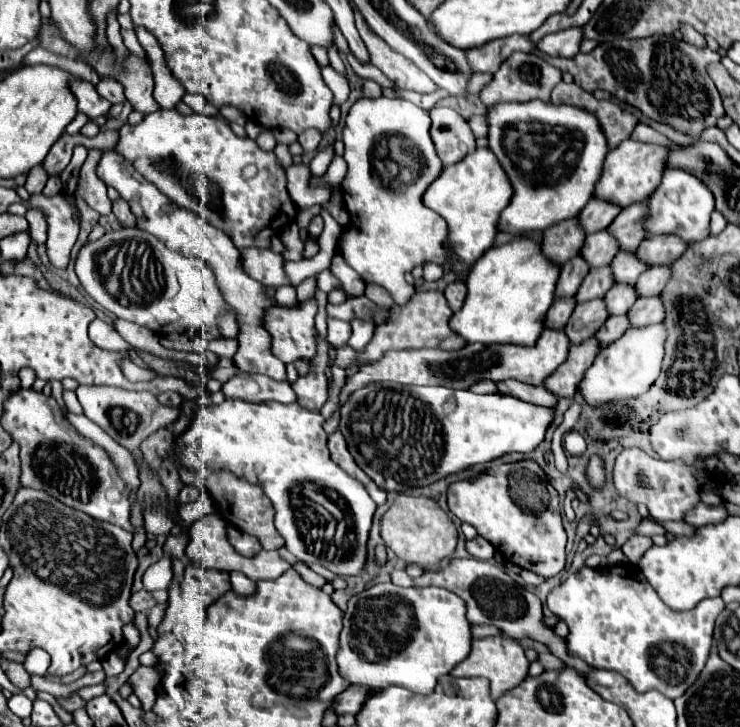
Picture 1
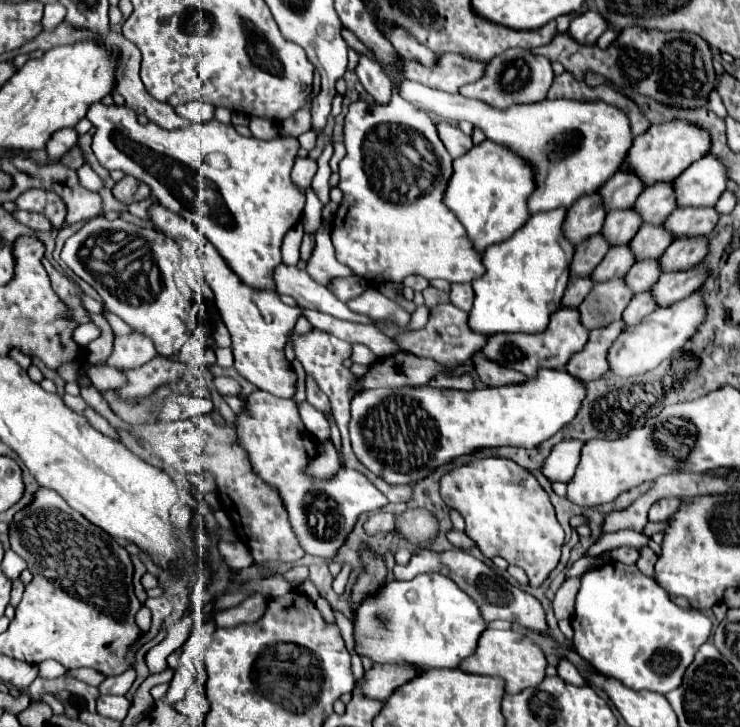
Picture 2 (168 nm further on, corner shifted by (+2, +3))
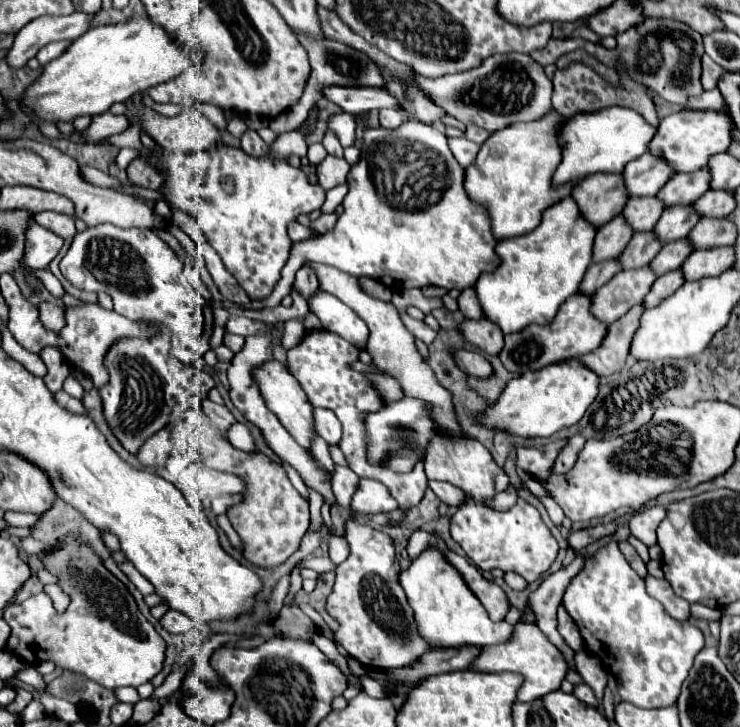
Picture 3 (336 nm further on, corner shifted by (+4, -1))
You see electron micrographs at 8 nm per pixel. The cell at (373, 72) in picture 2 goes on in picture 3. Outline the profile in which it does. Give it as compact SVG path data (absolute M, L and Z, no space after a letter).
M381 110L379 112L379 122L381 122L381 126L393 130L393 128L401 126L401 122L407 122L407 114L403 114L399 110Z

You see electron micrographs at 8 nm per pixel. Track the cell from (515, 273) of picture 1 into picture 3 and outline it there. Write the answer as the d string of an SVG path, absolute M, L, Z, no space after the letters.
M567 196L545 210L537 230L507 238L497 244L501 266L495 272L481 274L475 284L483 312L501 326L505 334L519 332L529 324L547 324L555 318L559 306L579 292L585 270L593 262L593 240L597 228L579 214L577 202Z

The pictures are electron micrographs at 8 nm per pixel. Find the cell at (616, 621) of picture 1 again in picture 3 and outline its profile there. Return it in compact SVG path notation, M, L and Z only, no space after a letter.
M611 540L585 558L583 570L571 578L561 604L575 620L587 644L603 644L613 662L619 696L639 708L673 706L697 652L705 646L701 630L689 620L679 622L645 592L645 582L627 564L619 544Z

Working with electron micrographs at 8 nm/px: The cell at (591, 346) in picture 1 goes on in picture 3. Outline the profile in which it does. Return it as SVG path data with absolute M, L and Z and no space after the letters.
M643 304L633 306L625 316L613 322L609 326L609 334L605 336L603 344L591 354L581 356L581 362L585 362L593 372L597 372L597 376L609 376L621 370L627 362L629 346L631 346L633 334L637 332L643 310L645 310Z

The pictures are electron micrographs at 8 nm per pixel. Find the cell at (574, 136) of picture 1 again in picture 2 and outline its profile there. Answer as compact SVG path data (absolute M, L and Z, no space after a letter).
M411 80L401 82L399 90L403 98L419 110L433 112L451 122L467 120L495 144L509 146L509 150L525 158L535 172L535 190L527 198L529 214L569 208L581 196L599 190L603 182L615 174L633 142L627 116L605 102L543 100L527 106L493 110L493 106L487 106L487 102L469 100L461 94L431 90Z

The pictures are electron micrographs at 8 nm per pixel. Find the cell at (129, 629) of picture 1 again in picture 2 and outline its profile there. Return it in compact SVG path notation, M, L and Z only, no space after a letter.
M141 606L141 610L135 614L135 624L139 626L141 634L145 634L149 630L149 626L151 626L151 612L145 606Z

